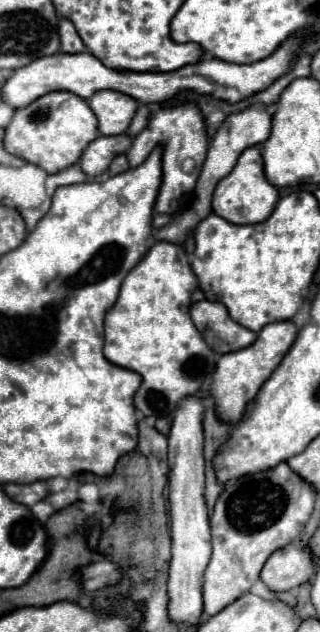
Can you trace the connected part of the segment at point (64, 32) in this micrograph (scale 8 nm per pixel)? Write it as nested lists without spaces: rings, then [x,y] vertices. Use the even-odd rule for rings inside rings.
[[[61,18],[61,26],[59,26],[59,38],[61,38],[61,52],[69,52],[69,54],[77,54],[85,50],[83,40],[79,38],[75,26],[67,20]]]

